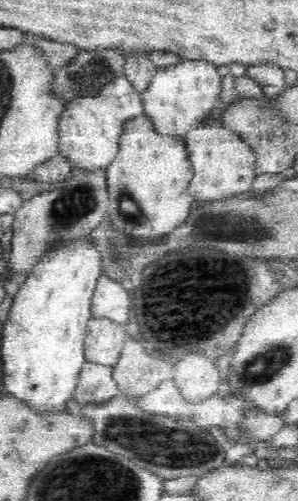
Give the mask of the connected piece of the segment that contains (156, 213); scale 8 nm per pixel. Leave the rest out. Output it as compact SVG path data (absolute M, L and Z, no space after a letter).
M143 114L125 122L123 132L119 135L117 142L116 155L106 166L108 199L110 200L108 226L116 234L125 238L125 241L130 241L132 244L149 246L149 244L161 242L169 232L173 232L179 224L183 224L187 220L187 216L191 212L191 205L195 200L193 196L189 196L189 192L185 192L187 184L193 176L193 171L186 159L183 139L162 137L160 134L153 132L152 126Z

